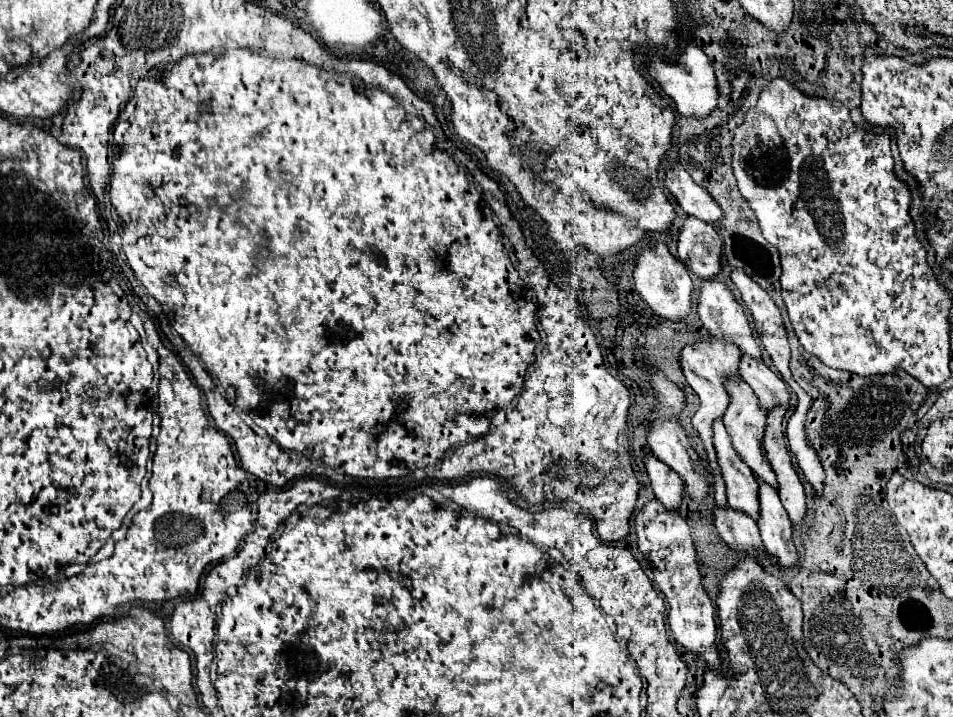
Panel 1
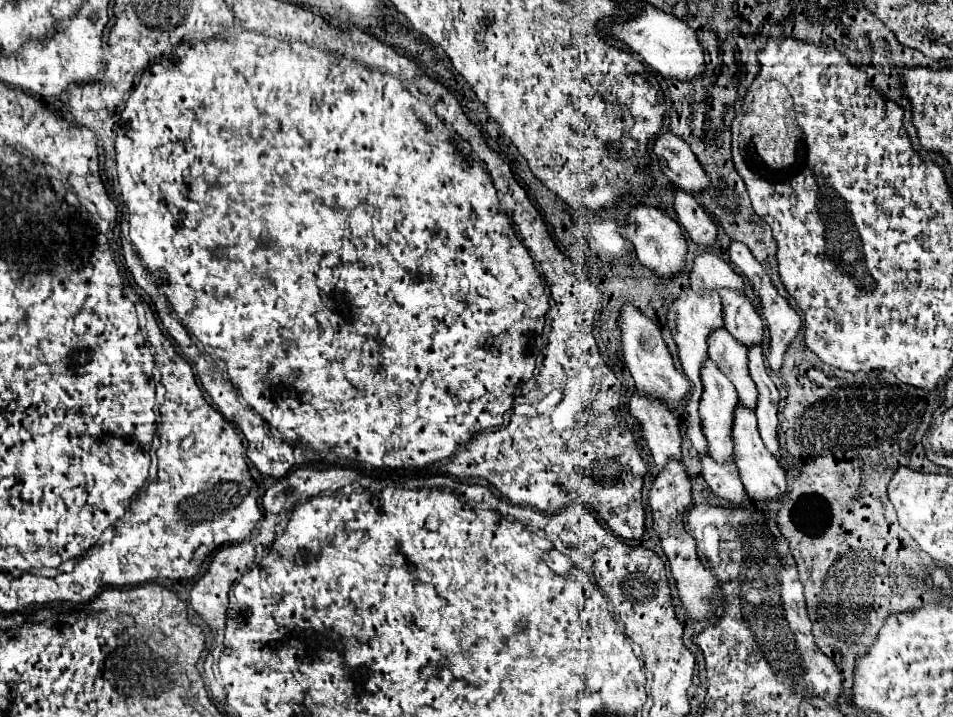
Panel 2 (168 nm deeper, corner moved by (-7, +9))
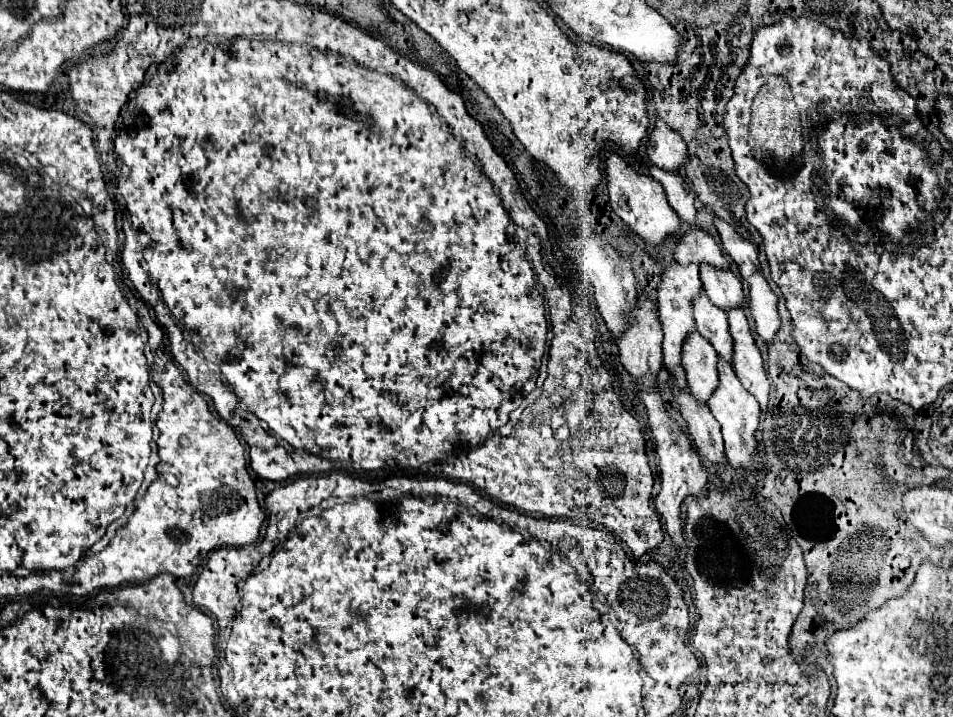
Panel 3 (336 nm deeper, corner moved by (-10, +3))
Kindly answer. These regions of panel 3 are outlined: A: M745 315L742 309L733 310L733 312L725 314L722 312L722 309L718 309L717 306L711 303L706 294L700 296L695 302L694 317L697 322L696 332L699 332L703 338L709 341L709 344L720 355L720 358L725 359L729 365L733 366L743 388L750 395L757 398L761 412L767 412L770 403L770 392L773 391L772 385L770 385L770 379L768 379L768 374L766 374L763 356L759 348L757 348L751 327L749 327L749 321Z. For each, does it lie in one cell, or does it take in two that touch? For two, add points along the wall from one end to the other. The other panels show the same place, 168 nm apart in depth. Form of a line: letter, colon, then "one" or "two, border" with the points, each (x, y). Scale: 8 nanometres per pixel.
A: two, border (726, 313), (728, 330), (732, 336), (733, 343), (733, 366)

